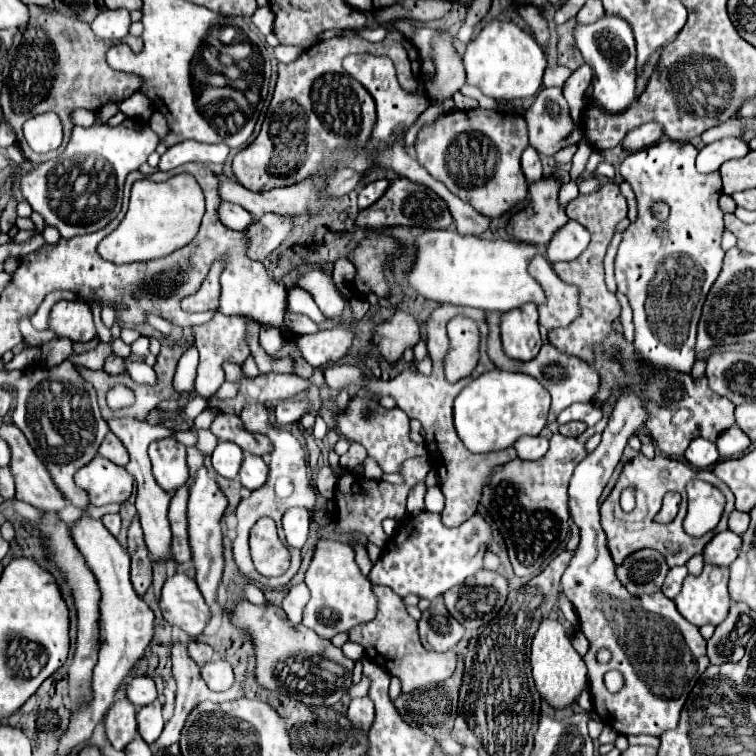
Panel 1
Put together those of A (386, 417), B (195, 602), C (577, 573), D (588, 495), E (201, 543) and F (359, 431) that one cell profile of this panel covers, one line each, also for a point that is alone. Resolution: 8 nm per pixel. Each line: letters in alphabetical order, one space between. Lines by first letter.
A F
B
C D
E

